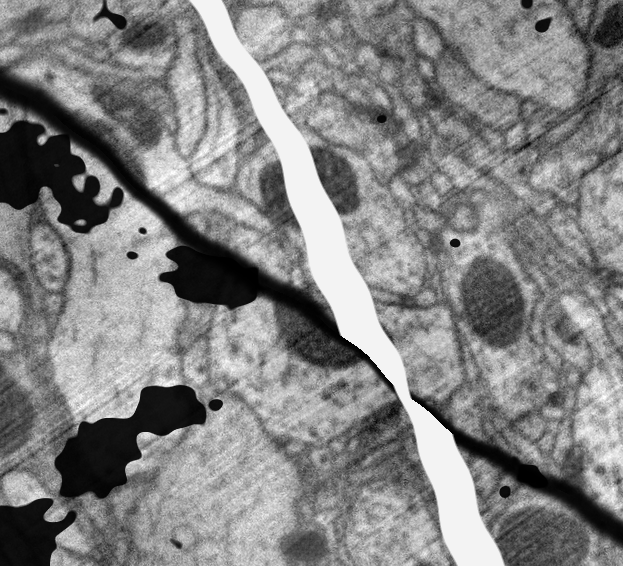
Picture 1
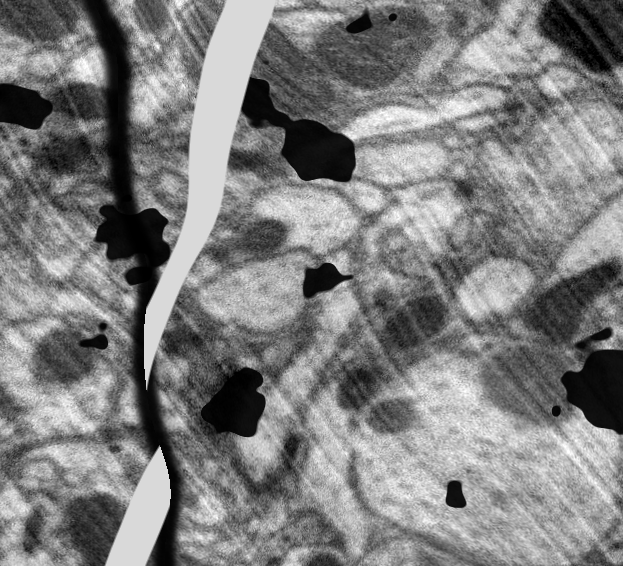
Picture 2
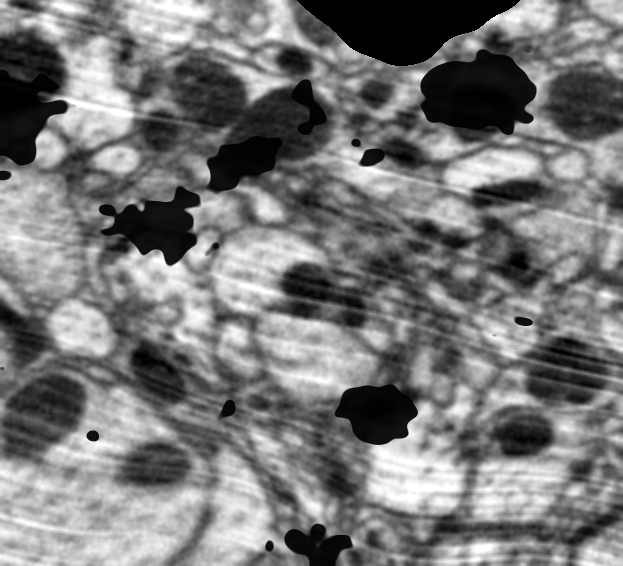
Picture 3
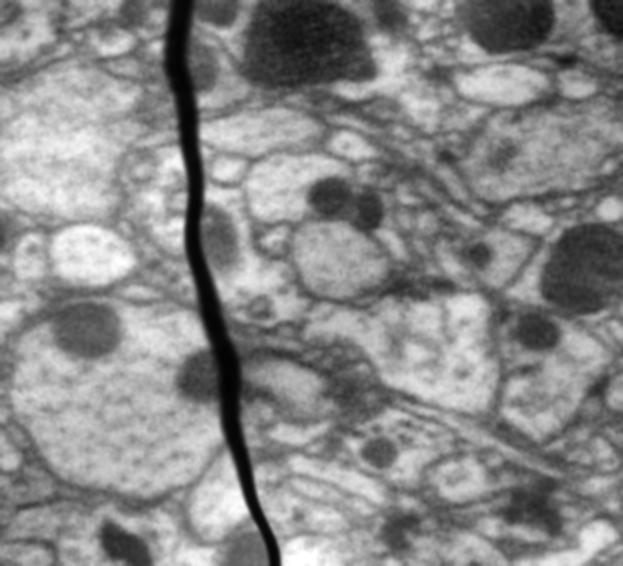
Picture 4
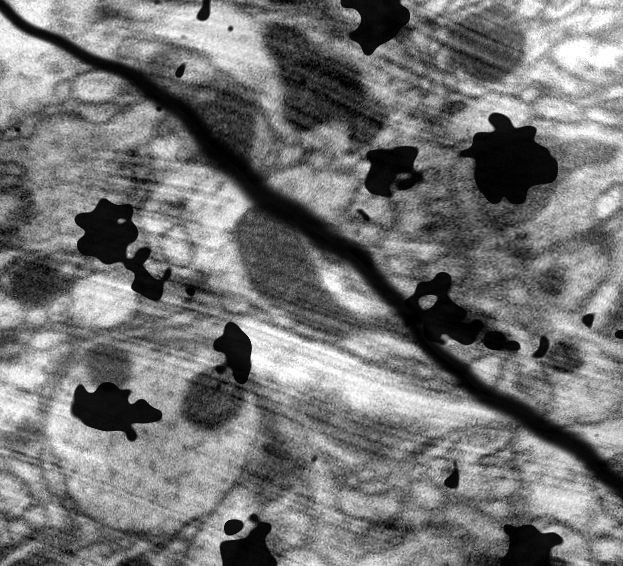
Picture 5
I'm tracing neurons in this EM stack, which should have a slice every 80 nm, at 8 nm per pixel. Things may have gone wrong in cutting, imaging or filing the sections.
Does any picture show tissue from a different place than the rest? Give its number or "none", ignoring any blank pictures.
1

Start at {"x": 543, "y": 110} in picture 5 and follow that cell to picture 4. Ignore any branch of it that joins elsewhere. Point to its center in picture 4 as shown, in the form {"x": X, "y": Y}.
{"x": 573, "y": 85}

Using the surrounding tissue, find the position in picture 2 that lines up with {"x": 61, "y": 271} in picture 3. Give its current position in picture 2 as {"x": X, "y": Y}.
{"x": 532, "y": 220}

